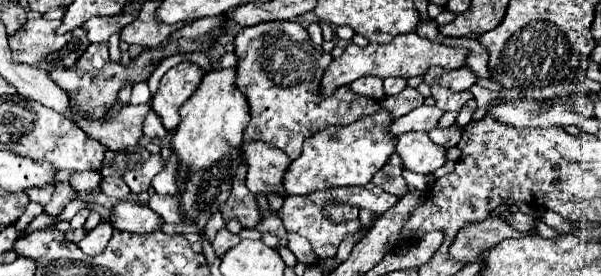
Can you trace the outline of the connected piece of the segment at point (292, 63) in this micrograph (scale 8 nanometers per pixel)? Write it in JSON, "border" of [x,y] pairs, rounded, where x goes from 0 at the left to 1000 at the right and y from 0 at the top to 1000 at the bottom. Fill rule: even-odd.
{"border":[[[438,80],[401,101],[388,159],[394,203],[391,312],[411,355],[418,413],[404,507],[438,507],[468,536],[484,580],[491,580],[501,558],[501,522],[531,471],[561,449],[581,457],[591,428],[631,406],[627,362],[587,341],[581,319],[577,341],[531,355],[527,326],[534,275],[554,203],[524,167],[511,109],[494,80]]]}

